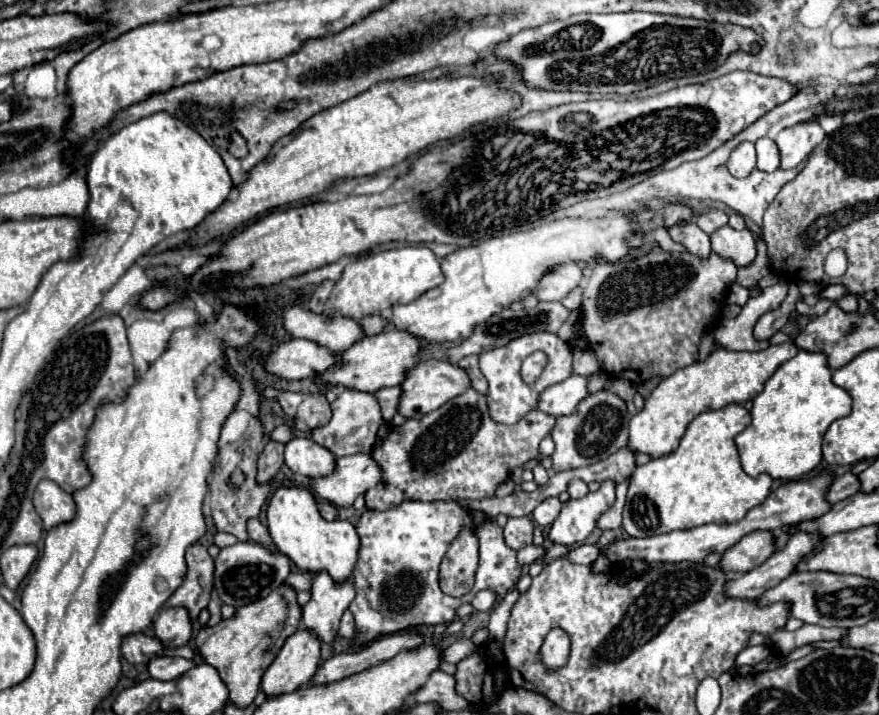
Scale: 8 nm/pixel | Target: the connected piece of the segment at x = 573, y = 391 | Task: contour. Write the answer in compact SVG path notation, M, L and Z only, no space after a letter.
M573 374L567 380L543 390L537 408L551 416L565 416L565 414L573 414L577 404L587 396L591 396L589 378Z

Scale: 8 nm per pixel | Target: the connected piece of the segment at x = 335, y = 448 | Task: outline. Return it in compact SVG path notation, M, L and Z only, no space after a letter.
M345 388L345 390L339 390L339 396L331 404L331 410L333 410L333 416L331 416L329 424L315 428L311 438L319 446L333 452L337 458L339 456L349 456L349 454L359 454L359 452L371 452L371 448L375 446L377 430L383 422L379 404L375 402L375 396L369 394L369 392L357 392L357 390L347 390Z

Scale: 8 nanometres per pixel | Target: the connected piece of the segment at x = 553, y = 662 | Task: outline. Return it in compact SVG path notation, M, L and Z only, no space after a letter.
M553 628L539 650L541 658L539 662L547 668L547 672L555 672L559 668L563 668L569 660L569 636L565 630L561 628Z

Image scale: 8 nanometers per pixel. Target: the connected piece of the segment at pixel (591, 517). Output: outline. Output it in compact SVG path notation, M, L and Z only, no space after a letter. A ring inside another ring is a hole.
M605 480L597 492L589 492L581 500L563 504L561 514L549 530L549 540L555 544L573 546L589 538L597 518L615 502L615 482Z

